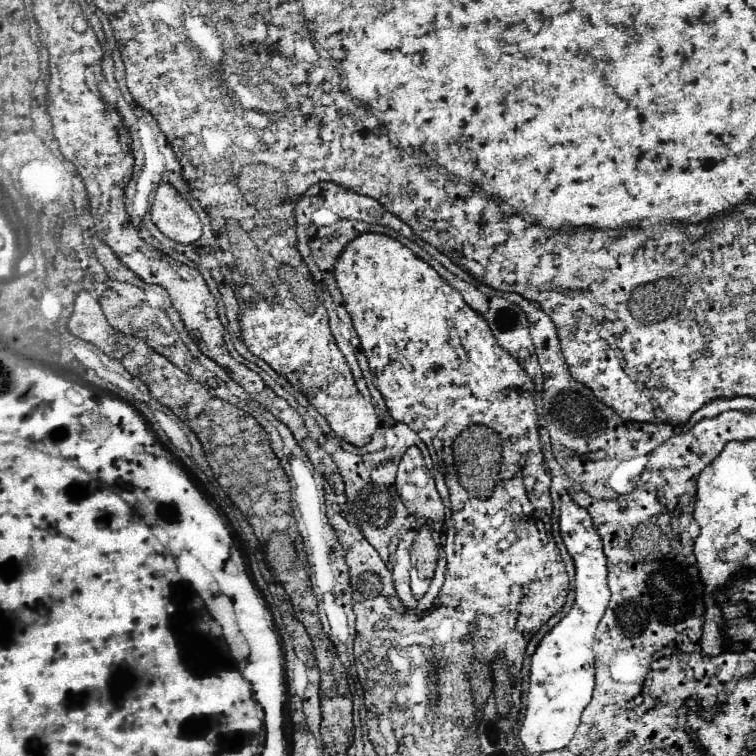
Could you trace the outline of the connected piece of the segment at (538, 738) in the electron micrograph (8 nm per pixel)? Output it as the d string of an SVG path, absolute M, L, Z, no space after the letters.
M569 494L561 496L559 532L575 562L575 602L573 608L541 638L531 658L527 712L519 732L529 754L561 750L571 742L581 722L581 712L591 702L595 688L593 636L611 596L607 588L607 558L603 554L601 538L593 528L589 512L579 508Z

